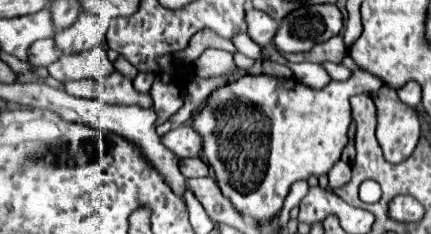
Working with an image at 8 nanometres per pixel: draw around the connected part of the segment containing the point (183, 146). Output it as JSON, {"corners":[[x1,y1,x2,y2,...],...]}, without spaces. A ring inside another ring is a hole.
{"corners":[[178,126,178,128,170,130,162,138,162,144,168,146,180,158,202,156,202,140,200,140,200,134,194,128,190,128,190,126]]}

